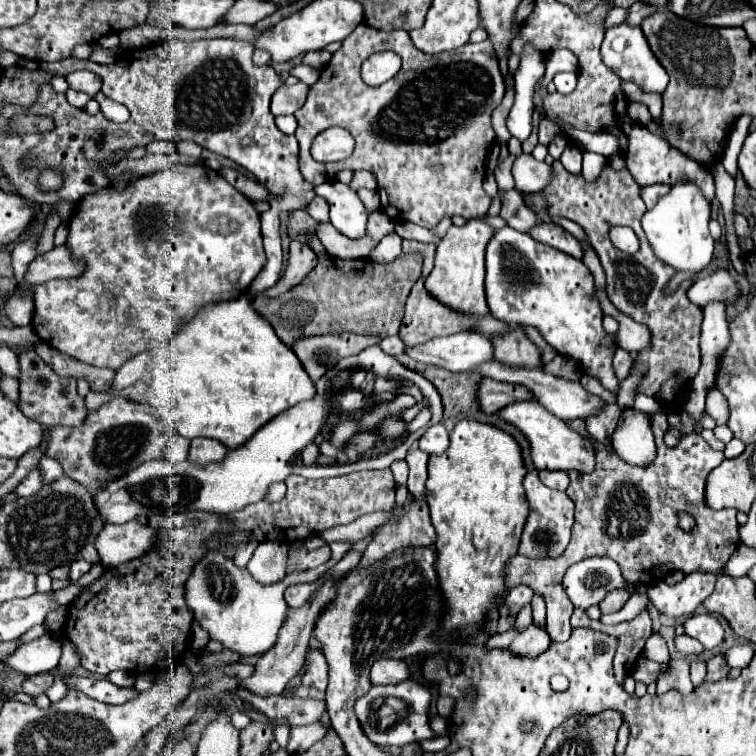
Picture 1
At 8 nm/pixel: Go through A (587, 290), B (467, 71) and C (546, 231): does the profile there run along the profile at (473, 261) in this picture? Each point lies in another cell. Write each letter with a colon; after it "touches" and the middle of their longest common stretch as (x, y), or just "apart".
A: touches (485, 273)
B: touches (476, 215)
C: apart

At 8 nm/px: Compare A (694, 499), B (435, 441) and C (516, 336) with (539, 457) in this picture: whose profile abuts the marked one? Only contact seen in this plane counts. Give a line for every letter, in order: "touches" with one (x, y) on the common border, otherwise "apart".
A: touches (595, 463)
B: apart
C: apart

